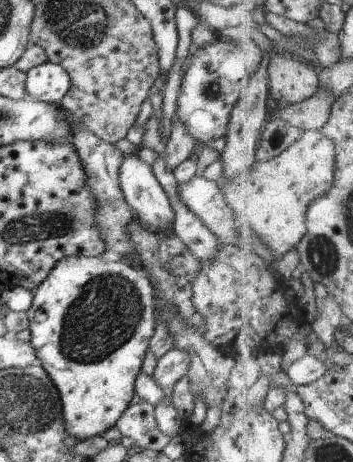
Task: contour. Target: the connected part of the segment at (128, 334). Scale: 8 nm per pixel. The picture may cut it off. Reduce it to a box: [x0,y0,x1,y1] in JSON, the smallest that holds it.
[26,255,155,441]

